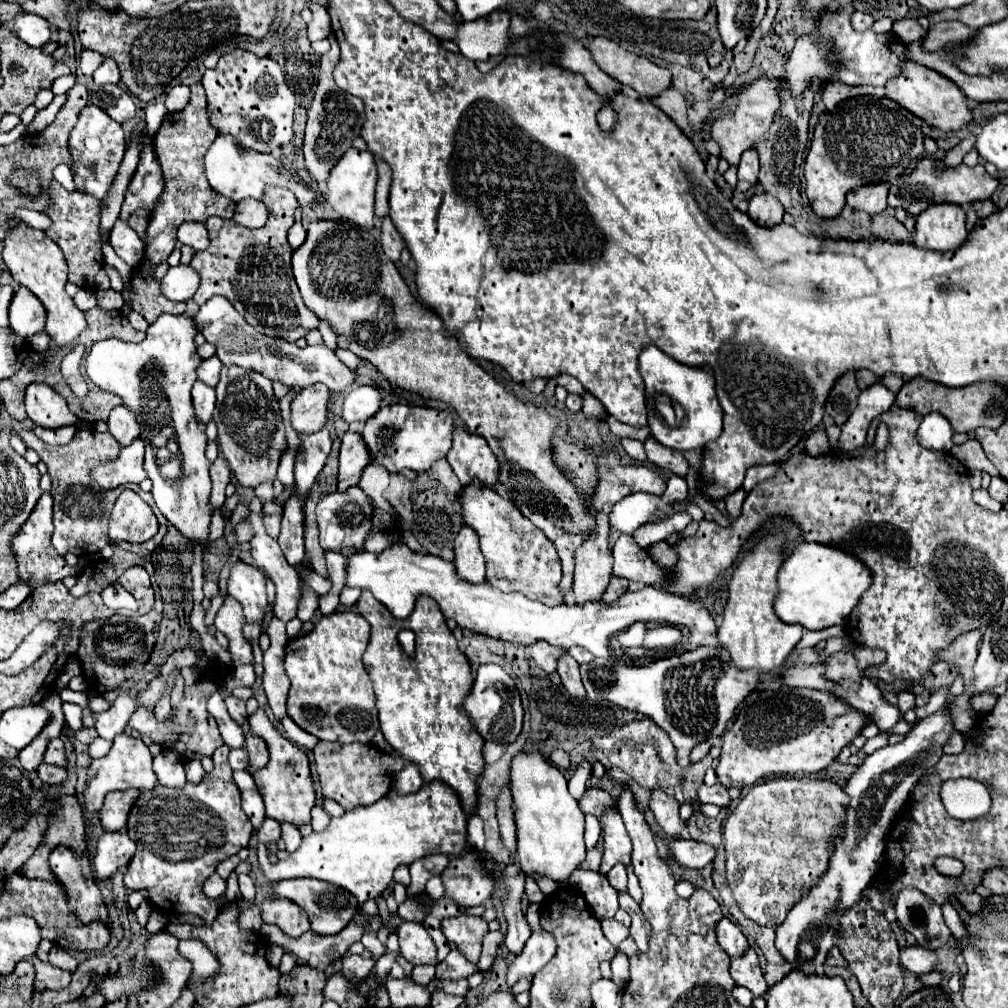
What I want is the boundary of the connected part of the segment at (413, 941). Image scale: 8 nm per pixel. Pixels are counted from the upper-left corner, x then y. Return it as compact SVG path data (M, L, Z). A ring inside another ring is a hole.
M404 922L398 930L400 954L412 964L438 964L436 946L420 922Z

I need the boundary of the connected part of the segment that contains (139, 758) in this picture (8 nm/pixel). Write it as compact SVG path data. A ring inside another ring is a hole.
M118 734L114 738L114 744L106 758L92 760L88 772L90 772L90 782L86 786L88 792L82 794L82 810L86 812L100 812L104 804L104 796L110 790L128 790L128 788L140 788L140 790L152 790L158 784L158 778L152 770L152 760L154 756L150 754L148 746L142 742L142 738L134 738L128 734Z

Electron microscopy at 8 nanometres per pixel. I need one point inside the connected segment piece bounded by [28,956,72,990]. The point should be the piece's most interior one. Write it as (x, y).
(47, 976)

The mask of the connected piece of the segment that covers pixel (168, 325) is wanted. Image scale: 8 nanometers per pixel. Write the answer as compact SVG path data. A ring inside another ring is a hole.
M164 314L158 316L154 324L148 326L146 338L138 344L124 342L118 338L100 340L92 346L90 354L86 356L86 374L88 378L100 386L106 392L118 394L128 408L132 408L140 420L140 438L146 442L146 458L144 458L144 470L148 478L154 482L152 496L156 500L158 510L166 516L166 520L188 540L198 544L208 544L208 528L210 528L210 460L206 458L206 426L196 418L192 408L190 390L196 382L196 368L202 362L202 358L196 354L196 342L194 336L198 334L194 320L184 314ZM176 460L176 474L164 472L164 466Z

